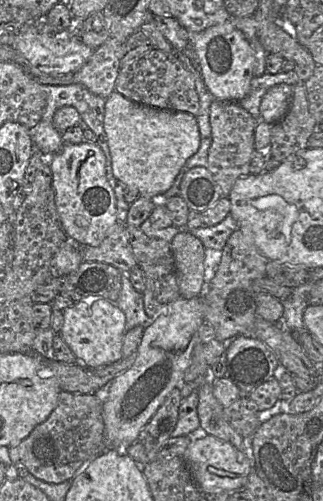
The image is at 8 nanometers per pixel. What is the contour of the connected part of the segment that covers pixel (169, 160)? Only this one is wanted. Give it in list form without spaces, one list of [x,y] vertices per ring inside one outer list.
[[[113,91],[105,102],[104,132],[111,156],[112,173],[127,188],[136,188],[140,197],[161,196],[173,184],[185,162],[200,146],[200,132],[197,117],[182,111],[171,111],[132,102]]]

